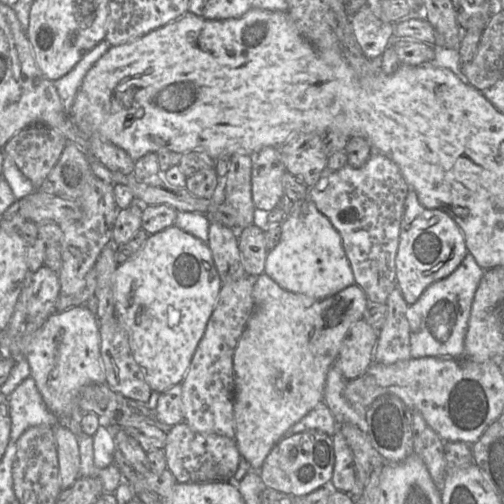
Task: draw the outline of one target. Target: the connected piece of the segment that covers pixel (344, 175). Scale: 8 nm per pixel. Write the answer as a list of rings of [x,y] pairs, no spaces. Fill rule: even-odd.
[[[372,152],[367,162],[360,168],[353,168],[346,164],[337,171],[325,170],[317,184],[308,190],[310,201],[339,233],[355,284],[364,291],[370,305],[386,304],[389,294],[397,287],[395,258],[404,203],[409,189],[398,166],[385,155]]]

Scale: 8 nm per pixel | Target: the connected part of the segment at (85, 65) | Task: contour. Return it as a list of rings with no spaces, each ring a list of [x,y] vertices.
[[[101,41],[87,52],[71,71],[53,81],[61,100],[65,104],[71,104],[87,72],[110,47],[109,42]]]

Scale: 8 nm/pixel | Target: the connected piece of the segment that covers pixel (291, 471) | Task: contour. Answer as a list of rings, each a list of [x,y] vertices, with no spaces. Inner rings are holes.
[[[308,430],[284,436],[265,458],[259,475],[265,487],[294,497],[304,497],[320,487],[331,485],[334,464],[332,437],[321,431]]]

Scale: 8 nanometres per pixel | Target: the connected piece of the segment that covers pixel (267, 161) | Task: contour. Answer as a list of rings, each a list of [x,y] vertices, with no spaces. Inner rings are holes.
[[[266,147],[253,155],[251,173],[251,192],[255,209],[269,212],[275,208],[284,196],[282,177],[286,169],[281,159],[280,148]]]

